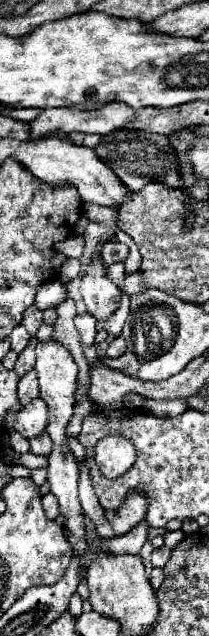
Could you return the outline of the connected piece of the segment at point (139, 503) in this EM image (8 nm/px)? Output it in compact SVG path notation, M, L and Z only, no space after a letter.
M130 490L130 494L126 494L126 502L122 502L118 510L106 510L106 518L112 524L116 536L122 536L146 516L146 510L148 498L136 490Z

